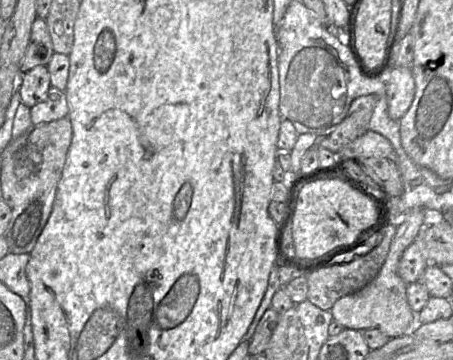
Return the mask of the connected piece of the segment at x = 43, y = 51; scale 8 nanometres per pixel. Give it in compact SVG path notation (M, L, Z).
M37 17L32 24L30 40L19 65L20 73L24 74L36 66L46 66L53 53L46 21Z

